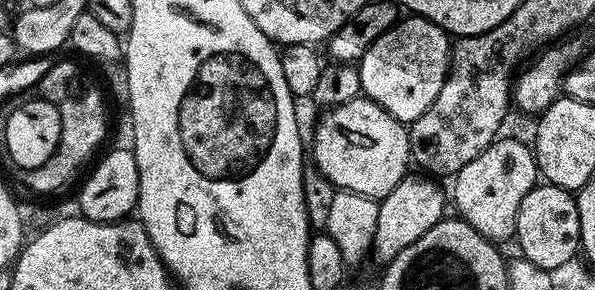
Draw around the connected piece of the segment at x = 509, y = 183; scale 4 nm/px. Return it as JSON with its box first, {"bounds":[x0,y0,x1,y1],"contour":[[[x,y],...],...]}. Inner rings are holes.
{"bounds":[453,138,537,244],"contour":[[[502,138],[469,160],[453,178],[458,217],[496,244],[503,244],[506,238],[514,239],[517,208],[521,208],[521,200],[537,184],[534,149],[515,138]]]}

